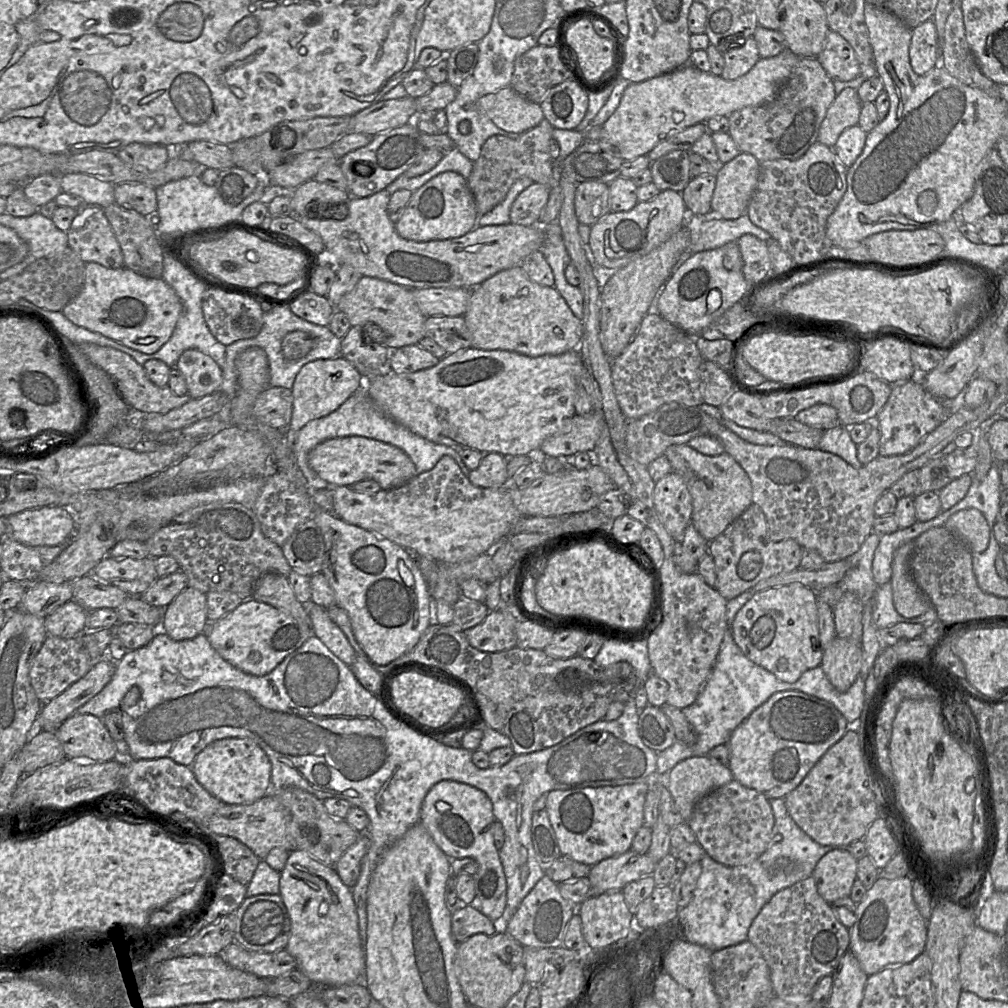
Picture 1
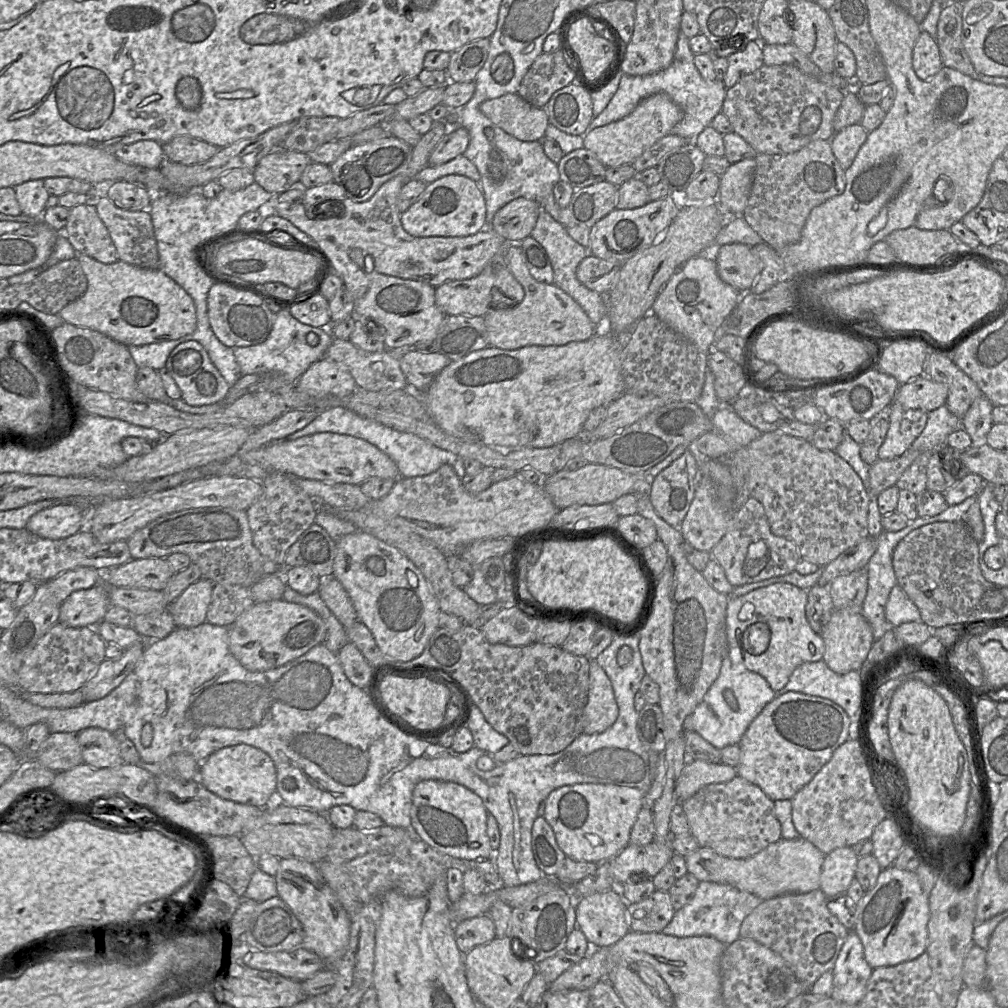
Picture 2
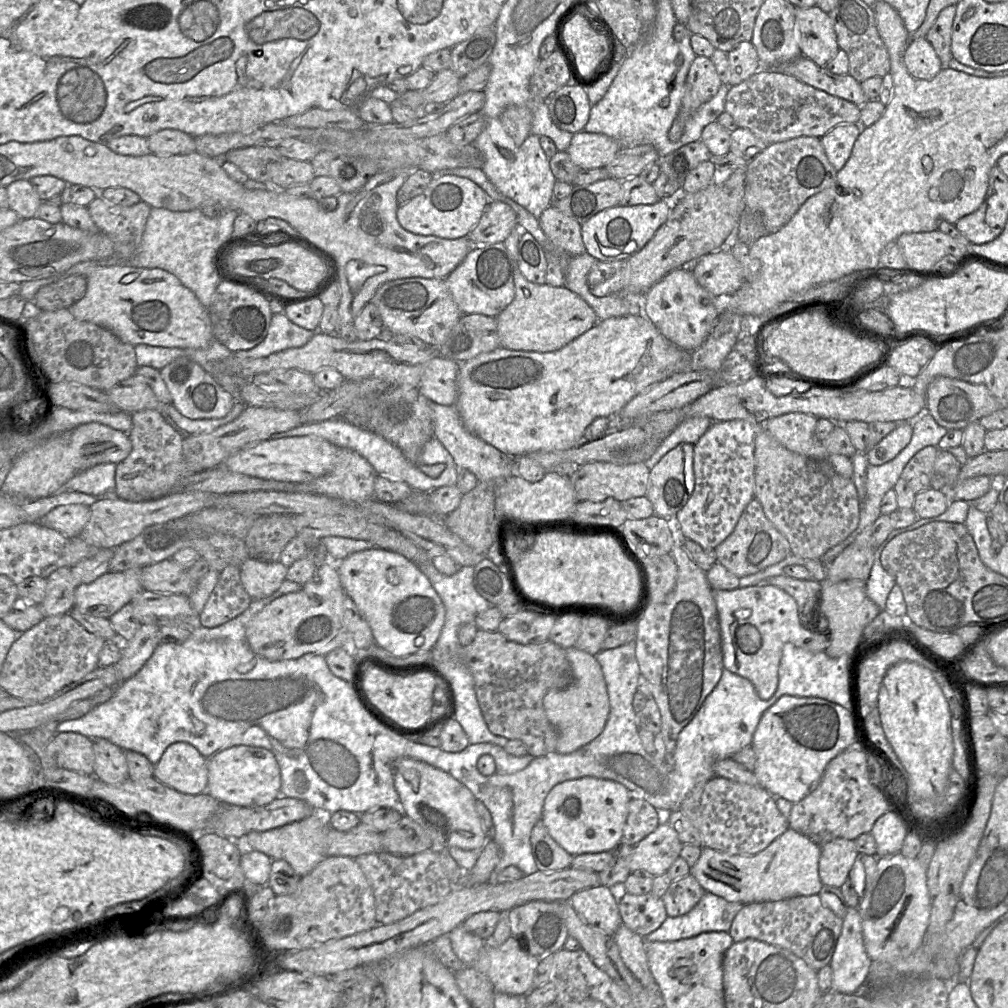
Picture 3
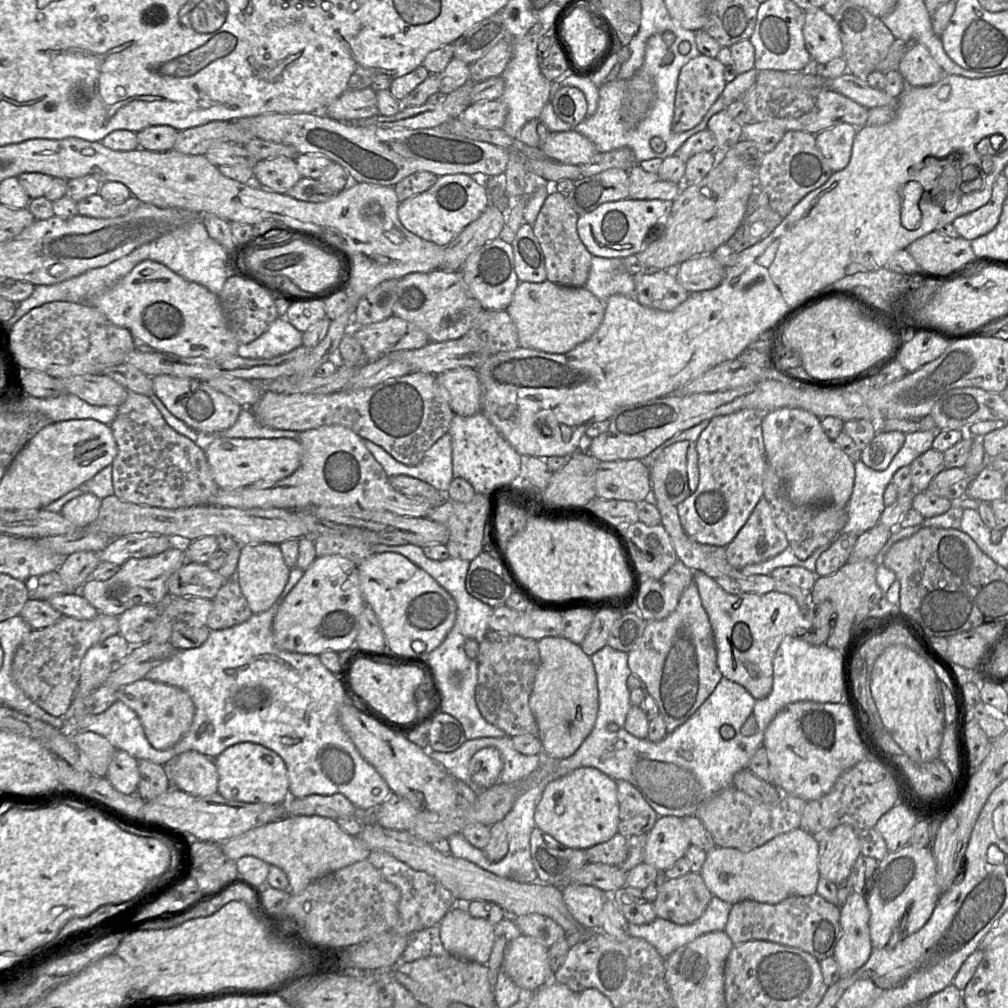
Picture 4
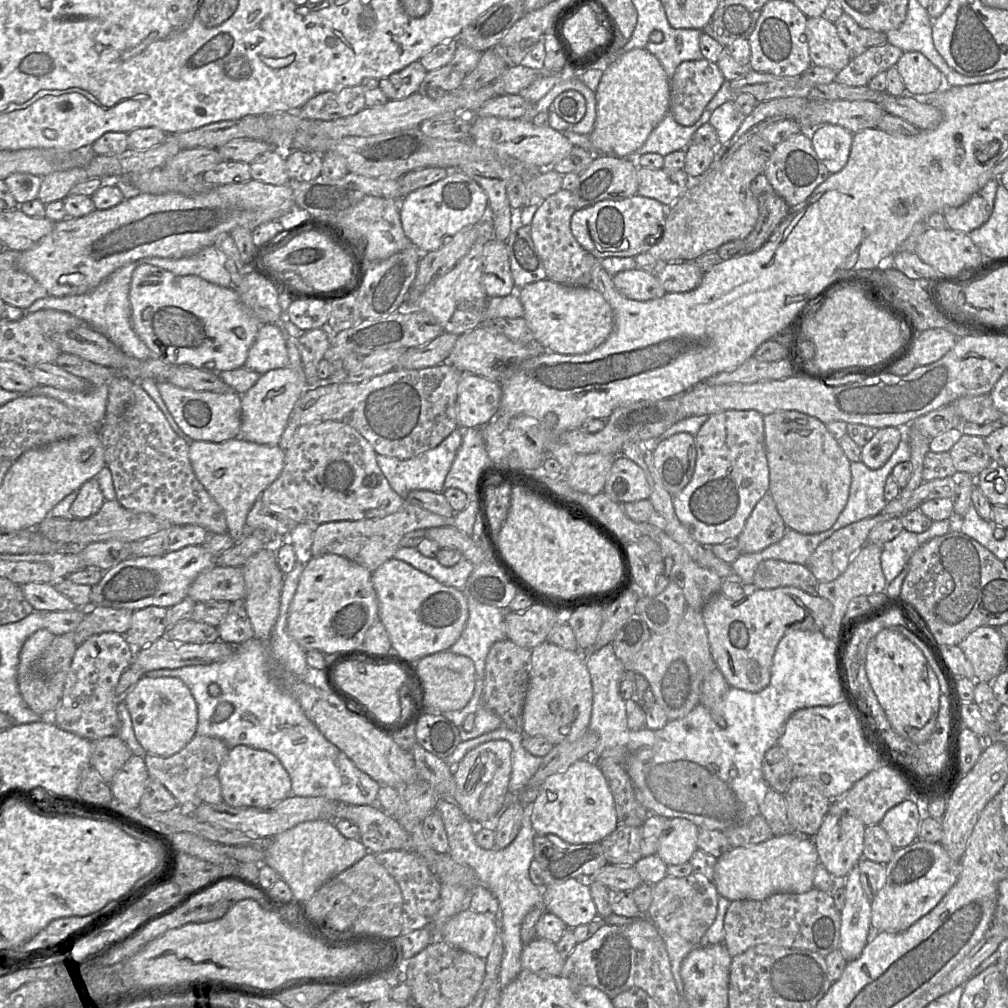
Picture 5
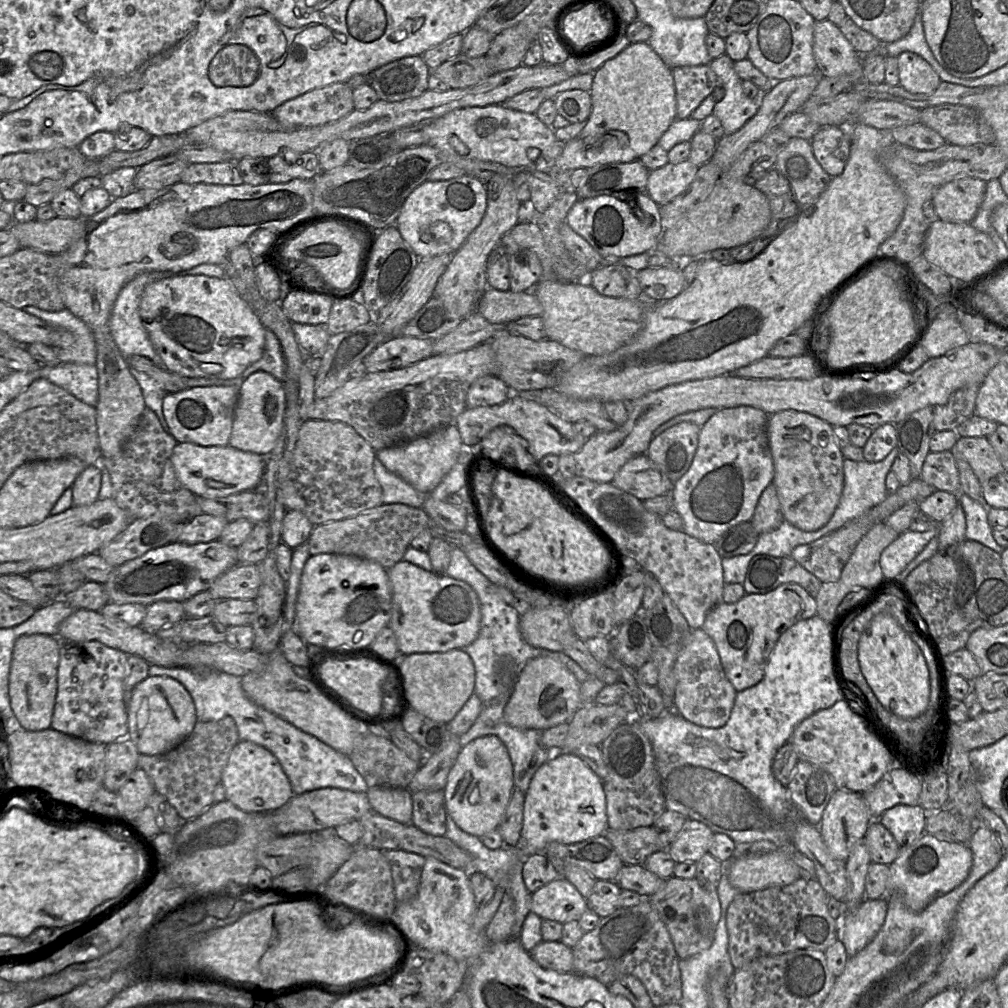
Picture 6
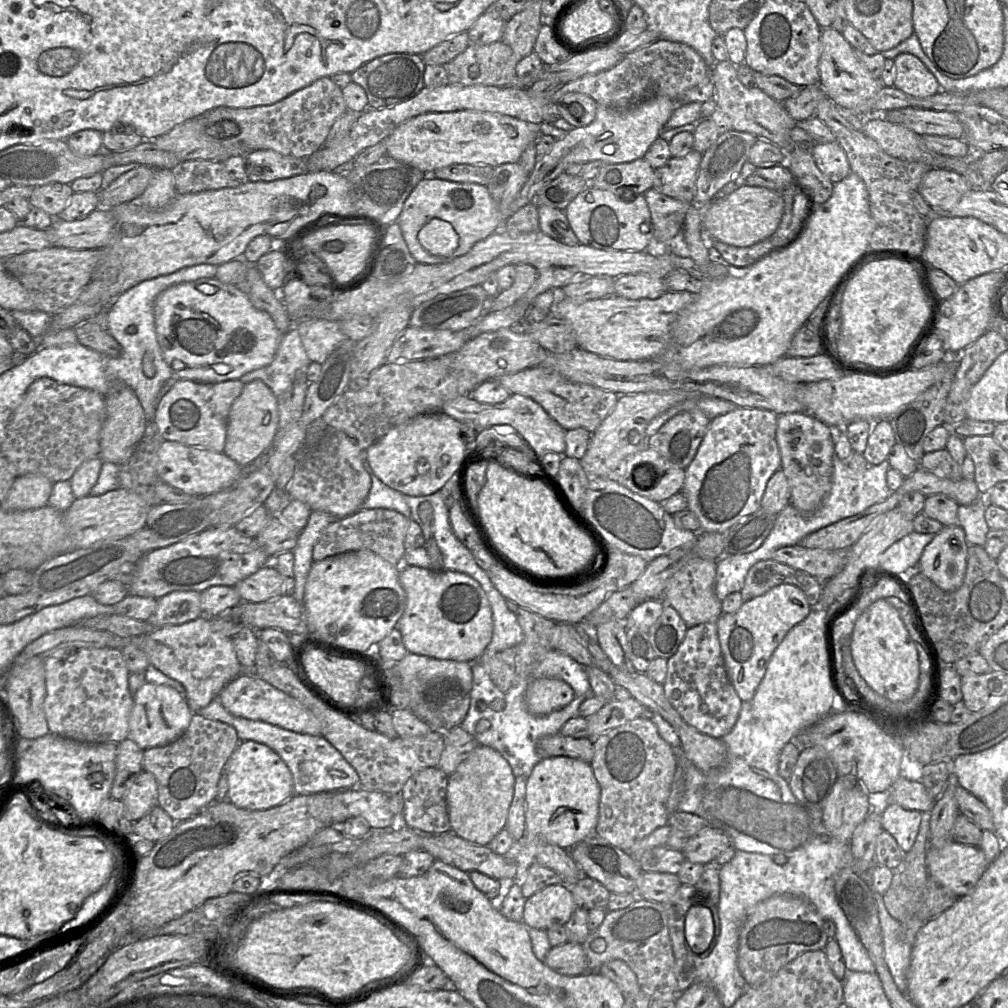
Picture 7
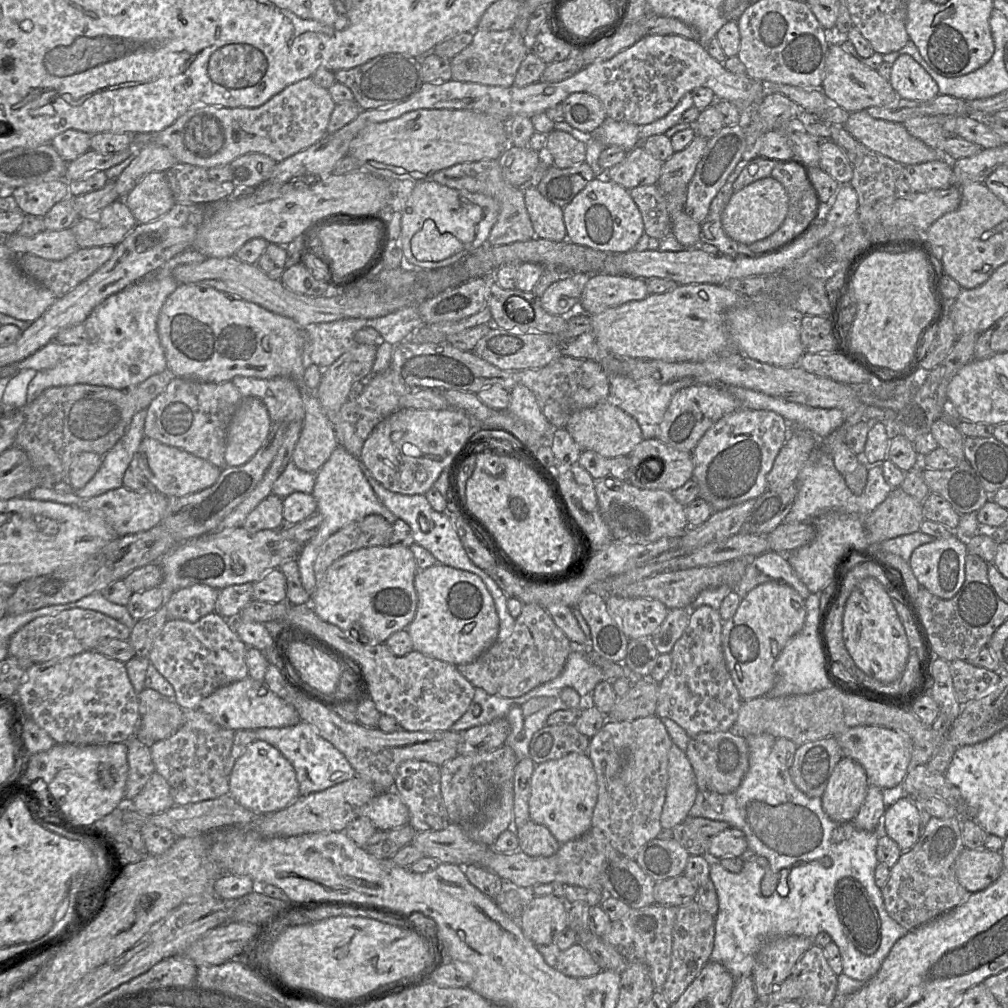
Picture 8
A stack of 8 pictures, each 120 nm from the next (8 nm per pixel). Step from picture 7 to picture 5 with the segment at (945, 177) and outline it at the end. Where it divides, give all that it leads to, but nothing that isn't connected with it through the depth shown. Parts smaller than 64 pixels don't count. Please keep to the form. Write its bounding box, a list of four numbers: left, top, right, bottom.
[943,180,999,234]

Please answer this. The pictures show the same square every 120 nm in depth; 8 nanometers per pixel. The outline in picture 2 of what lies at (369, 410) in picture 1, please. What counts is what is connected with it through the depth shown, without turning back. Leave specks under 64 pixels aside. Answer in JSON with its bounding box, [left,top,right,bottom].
[285,407,466,479]

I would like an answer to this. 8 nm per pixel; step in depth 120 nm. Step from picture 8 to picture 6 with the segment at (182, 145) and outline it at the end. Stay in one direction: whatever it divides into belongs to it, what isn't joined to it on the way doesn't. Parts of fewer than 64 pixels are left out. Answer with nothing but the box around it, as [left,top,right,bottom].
[271,82,354,129]

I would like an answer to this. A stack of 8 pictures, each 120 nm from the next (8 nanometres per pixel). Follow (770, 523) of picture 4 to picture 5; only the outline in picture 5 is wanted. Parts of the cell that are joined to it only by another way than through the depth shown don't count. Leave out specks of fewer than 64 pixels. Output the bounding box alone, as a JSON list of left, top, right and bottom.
[737,492,786,554]

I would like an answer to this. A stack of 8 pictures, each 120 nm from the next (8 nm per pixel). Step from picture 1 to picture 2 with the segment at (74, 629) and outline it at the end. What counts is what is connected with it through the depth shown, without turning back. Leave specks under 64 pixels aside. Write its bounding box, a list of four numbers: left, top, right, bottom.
[58,582,110,627]

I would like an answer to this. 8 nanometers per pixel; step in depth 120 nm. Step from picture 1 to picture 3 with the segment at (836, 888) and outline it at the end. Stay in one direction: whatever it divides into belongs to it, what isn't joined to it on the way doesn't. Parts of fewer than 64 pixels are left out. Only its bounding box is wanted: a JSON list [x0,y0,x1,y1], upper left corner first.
[818,838,858,888]

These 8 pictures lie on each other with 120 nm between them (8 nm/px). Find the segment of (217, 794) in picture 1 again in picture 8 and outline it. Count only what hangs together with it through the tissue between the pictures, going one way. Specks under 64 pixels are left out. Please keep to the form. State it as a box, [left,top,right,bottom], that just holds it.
[229,740,300,815]

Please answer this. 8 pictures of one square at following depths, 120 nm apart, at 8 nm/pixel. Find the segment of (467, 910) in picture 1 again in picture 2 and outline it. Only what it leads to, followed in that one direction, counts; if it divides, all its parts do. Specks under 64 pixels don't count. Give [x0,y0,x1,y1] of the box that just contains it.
[454,914,496,955]

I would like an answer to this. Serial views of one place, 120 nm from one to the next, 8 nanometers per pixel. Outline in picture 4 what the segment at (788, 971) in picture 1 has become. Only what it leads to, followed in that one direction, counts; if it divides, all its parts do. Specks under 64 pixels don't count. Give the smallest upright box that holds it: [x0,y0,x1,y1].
[724,893,840,961]

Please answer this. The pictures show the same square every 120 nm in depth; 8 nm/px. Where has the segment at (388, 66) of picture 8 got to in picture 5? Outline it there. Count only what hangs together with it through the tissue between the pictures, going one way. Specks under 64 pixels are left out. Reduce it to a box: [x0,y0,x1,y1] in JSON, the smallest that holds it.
[379,61,427,100]

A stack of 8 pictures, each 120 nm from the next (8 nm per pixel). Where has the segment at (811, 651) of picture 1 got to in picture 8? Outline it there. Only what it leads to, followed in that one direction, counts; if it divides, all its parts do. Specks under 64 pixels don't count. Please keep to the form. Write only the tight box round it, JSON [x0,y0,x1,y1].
[722,582,805,701]

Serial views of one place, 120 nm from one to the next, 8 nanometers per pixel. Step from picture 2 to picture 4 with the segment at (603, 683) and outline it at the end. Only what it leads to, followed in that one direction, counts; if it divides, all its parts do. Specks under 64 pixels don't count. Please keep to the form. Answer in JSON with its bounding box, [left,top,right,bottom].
[529,636,599,760]

